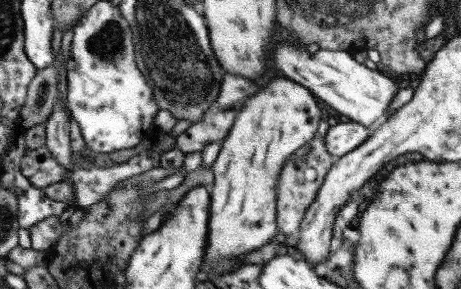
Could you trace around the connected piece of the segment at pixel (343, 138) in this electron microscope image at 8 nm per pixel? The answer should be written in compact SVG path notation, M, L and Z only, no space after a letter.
M342 119L334 126L329 126L324 134L326 152L334 158L344 156L366 142L370 130L371 128L366 128L362 124Z

